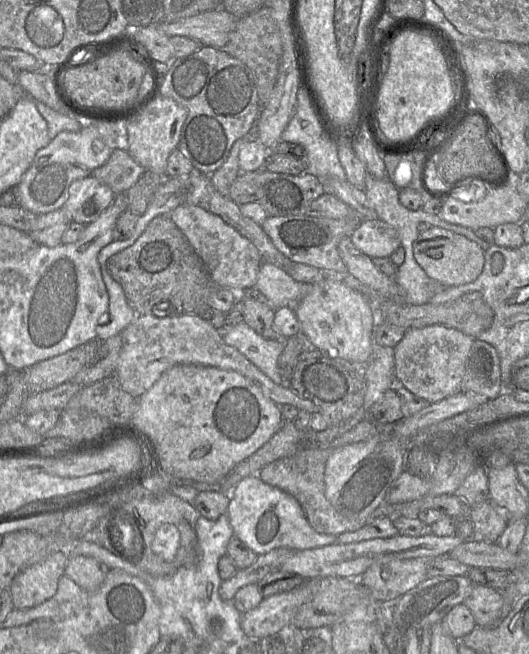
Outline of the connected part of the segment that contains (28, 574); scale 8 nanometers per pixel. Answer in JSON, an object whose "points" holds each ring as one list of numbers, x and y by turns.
{"points":[[55,552,16,575,8,588,14,609,30,609,53,597,67,561,68,555]]}

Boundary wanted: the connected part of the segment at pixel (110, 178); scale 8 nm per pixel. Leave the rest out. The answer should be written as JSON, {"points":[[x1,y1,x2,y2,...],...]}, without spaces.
{"points":[[116,148,108,161,94,169,91,175,108,185,115,194,126,193,145,170,129,154,126,148]]}

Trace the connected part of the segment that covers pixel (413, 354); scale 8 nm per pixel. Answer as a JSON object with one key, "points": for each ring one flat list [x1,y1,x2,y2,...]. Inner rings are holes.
{"points":[[443,325,408,329,394,347,394,376,403,387,431,404,442,401,461,391,474,340,457,329]]}

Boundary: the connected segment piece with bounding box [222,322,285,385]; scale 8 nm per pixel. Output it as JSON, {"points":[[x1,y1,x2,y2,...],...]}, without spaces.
{"points":[[245,322,235,324,222,339,243,354,274,384,284,385,278,368,278,358,284,349,285,339,265,339]]}

